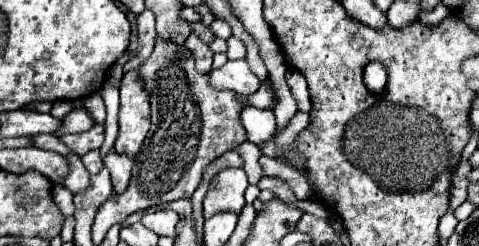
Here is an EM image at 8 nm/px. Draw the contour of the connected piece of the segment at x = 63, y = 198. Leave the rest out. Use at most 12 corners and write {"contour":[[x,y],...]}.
{"contour":[[53,186],[53,200],[63,216],[71,216],[73,194]]}

